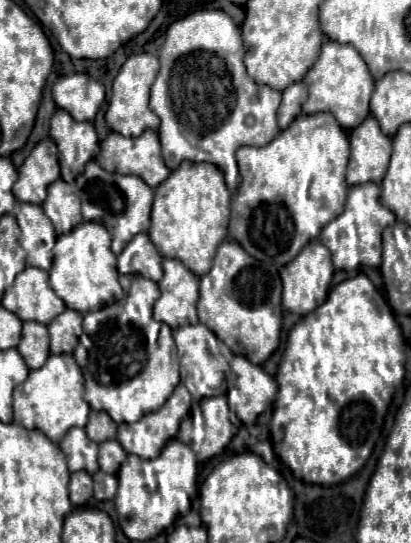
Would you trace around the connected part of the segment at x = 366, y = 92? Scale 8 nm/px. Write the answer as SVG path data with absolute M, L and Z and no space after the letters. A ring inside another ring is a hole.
M326 41L322 45L322 53L320 53L318 61L306 73L304 83L308 85L308 101L302 105L304 113L328 111L336 117L336 121L344 129L358 127L358 123L362 123L362 119L366 119L370 115L368 103L370 103L370 95L374 91L374 79L366 67L364 59L360 57L360 53L350 45Z

